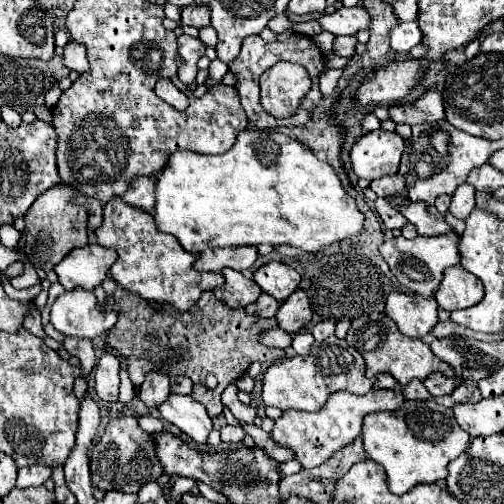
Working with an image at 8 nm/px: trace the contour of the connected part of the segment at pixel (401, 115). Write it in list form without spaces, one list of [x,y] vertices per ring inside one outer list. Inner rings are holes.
[[[438,89],[426,91],[422,97],[418,97],[412,103],[390,105],[388,111],[394,123],[408,123],[408,125],[432,123],[432,121],[444,119],[444,105]]]

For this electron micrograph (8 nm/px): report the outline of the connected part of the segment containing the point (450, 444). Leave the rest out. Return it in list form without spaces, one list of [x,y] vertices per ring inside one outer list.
[[[406,401],[398,411],[378,411],[368,415],[362,427],[362,441],[368,457],[384,467],[388,477],[388,487],[396,495],[406,493],[416,483],[436,483],[440,479],[446,479],[448,475],[446,465],[460,453],[464,453],[470,445],[468,433],[460,429],[456,419],[452,417],[452,411],[444,405],[438,405],[436,401]]]

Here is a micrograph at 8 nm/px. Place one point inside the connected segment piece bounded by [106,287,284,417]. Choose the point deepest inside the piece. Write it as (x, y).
(210, 338)

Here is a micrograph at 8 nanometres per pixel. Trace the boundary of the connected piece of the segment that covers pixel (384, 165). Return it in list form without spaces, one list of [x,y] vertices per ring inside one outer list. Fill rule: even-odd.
[[[372,131],[360,137],[352,151],[350,161],[358,177],[374,181],[384,175],[394,175],[404,153],[404,139],[396,131]]]

